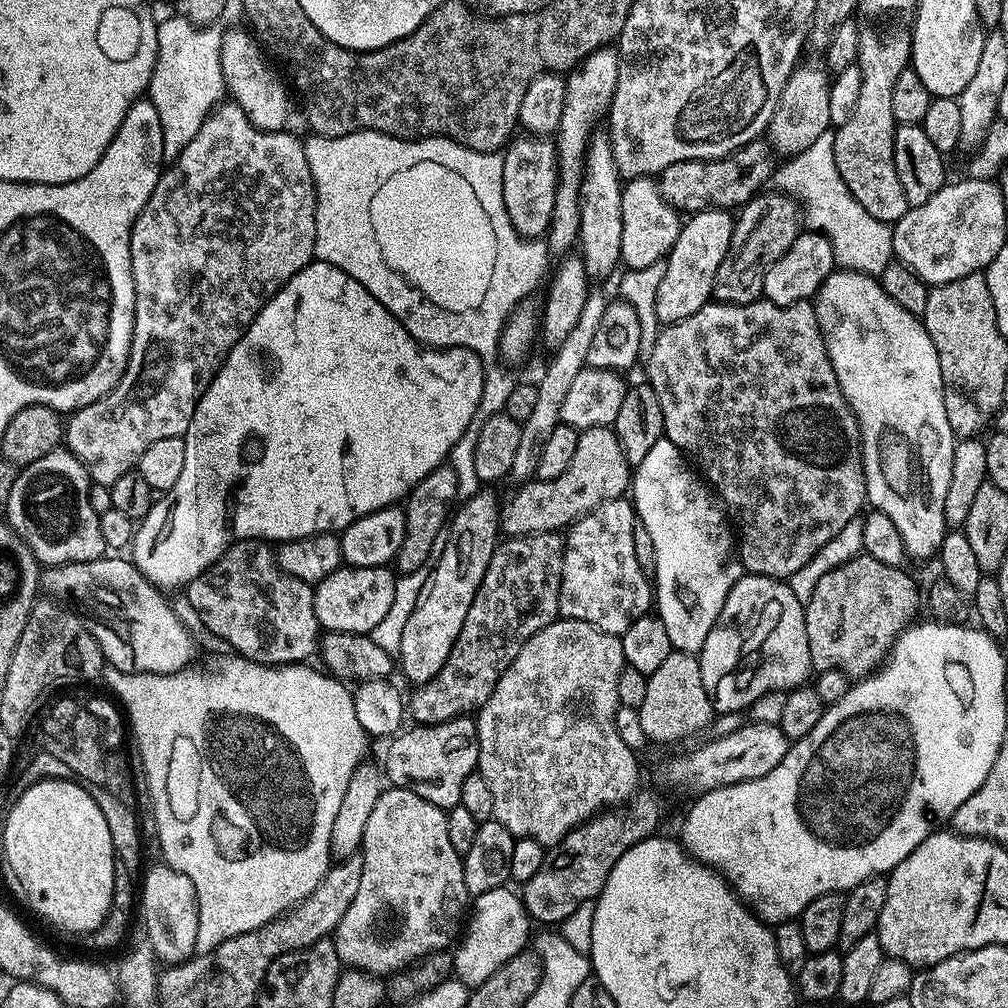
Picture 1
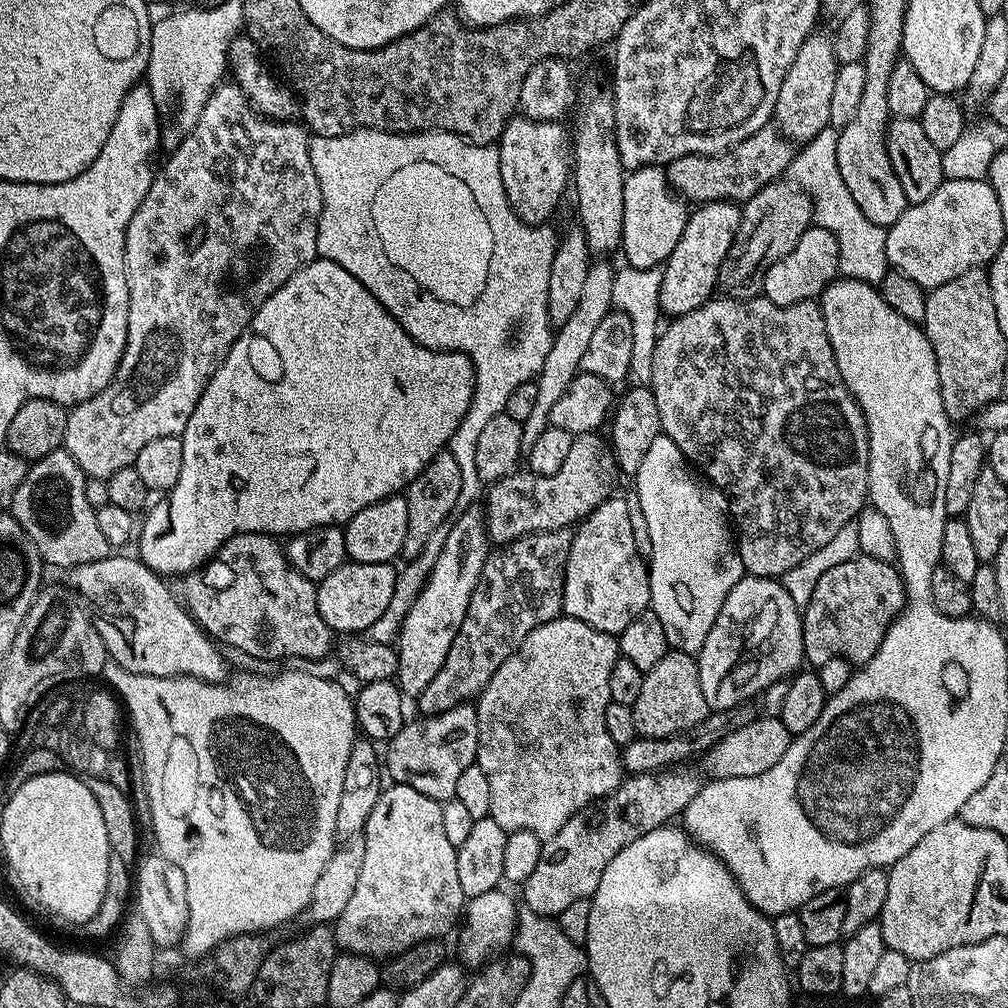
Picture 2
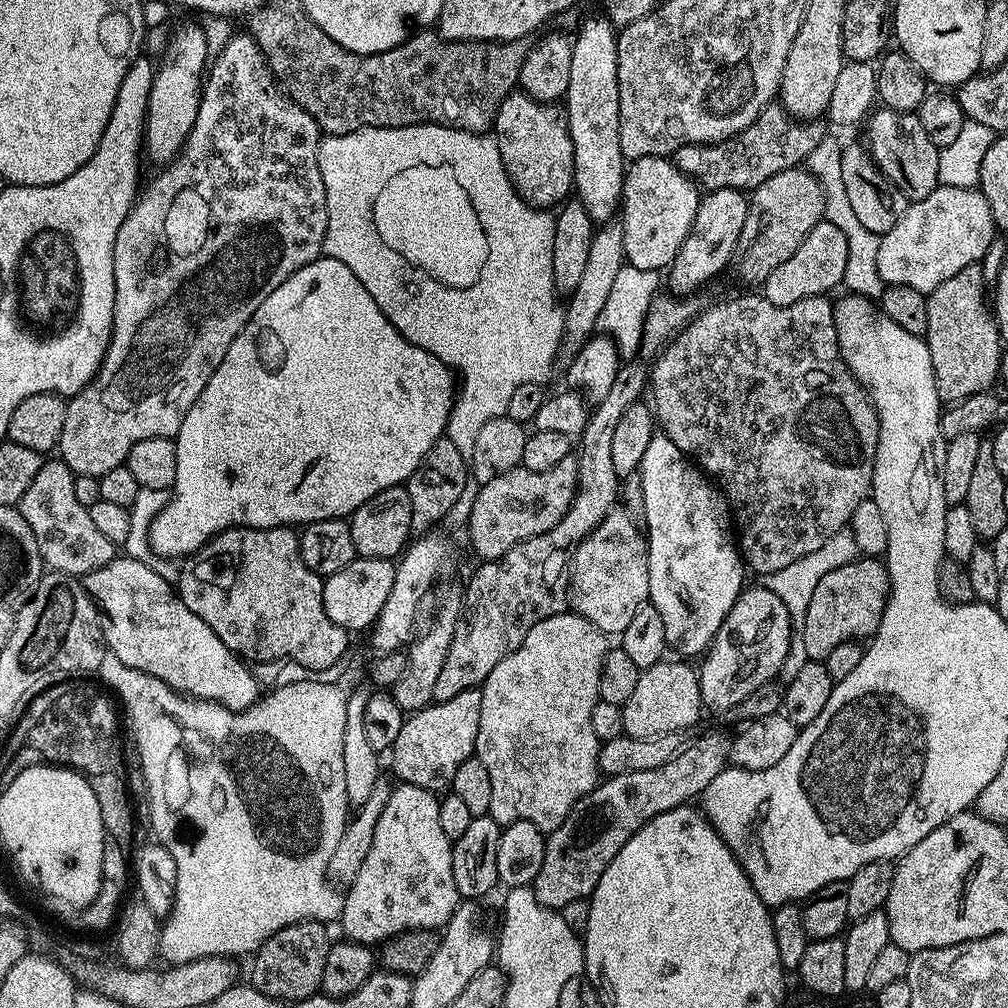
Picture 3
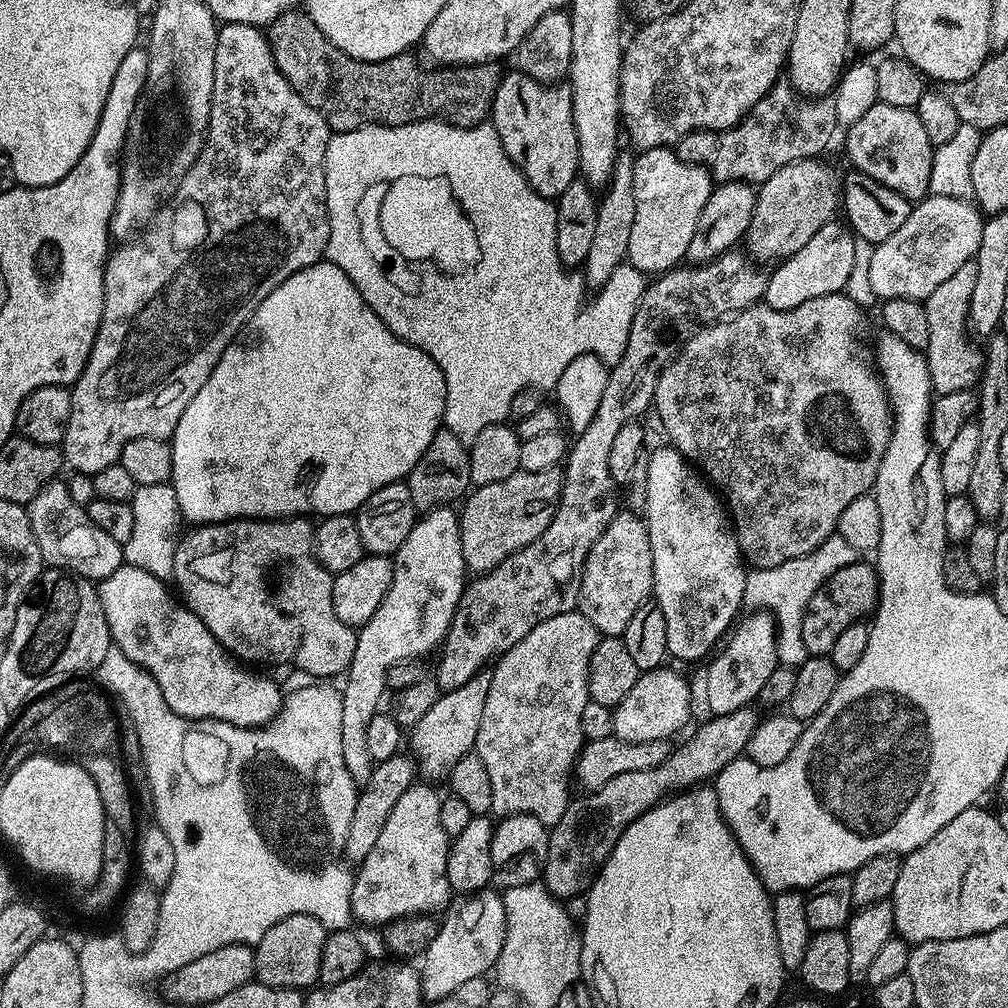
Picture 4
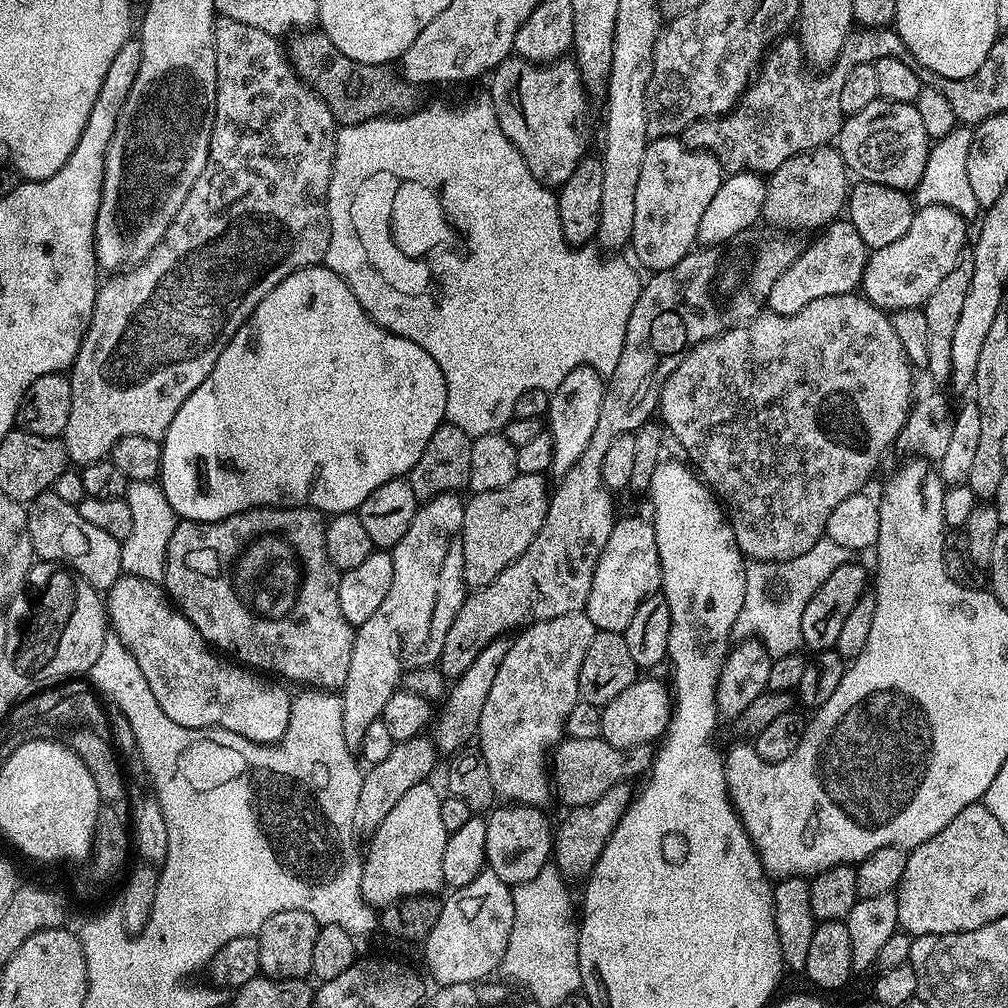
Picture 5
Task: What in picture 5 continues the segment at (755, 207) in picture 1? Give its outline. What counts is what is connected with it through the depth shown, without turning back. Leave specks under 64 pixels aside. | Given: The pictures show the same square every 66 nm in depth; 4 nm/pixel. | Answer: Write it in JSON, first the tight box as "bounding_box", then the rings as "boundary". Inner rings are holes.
{"bounding_box":[763,146,850,230],"boundary":[[[825,146],[803,152],[782,162],[782,166],[778,166],[778,170],[770,173],[766,183],[768,189],[766,190],[763,219],[771,227],[777,230],[796,230],[792,228],[816,228],[815,230],[818,230],[831,224],[845,211],[850,191],[850,173],[844,160],[840,157],[839,151],[835,147]]]}

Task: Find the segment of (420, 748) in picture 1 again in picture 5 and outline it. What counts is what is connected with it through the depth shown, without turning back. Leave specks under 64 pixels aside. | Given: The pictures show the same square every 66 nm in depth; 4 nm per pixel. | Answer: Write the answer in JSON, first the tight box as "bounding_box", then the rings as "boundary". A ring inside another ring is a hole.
{"bounding_box":[430,638,512,753],"boundary":[[[508,638],[492,640],[490,646],[486,646],[486,650],[482,650],[482,654],[478,654],[478,658],[474,658],[471,666],[461,676],[455,677],[453,684],[456,685],[453,688],[451,685],[447,689],[446,699],[442,704],[444,709],[441,712],[439,709],[438,715],[430,728],[431,739],[441,753],[459,753],[465,747],[464,739],[471,732],[473,735],[474,729],[480,722],[482,706],[486,706],[486,698],[490,694],[490,686],[494,682],[494,677],[498,675],[498,666],[502,666],[502,658],[506,658],[511,645],[512,640]]]}

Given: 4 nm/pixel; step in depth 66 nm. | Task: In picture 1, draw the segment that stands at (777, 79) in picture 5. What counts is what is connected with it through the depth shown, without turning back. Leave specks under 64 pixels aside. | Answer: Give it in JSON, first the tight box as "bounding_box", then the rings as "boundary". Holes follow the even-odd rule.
{"bounding_box":[658,138,773,214],"boundary":[[[761,138],[751,140],[730,156],[674,162],[674,166],[666,166],[666,170],[660,172],[658,183],[662,198],[681,214],[705,212],[707,208],[739,210],[771,181],[773,167],[772,145],[767,139]]]}

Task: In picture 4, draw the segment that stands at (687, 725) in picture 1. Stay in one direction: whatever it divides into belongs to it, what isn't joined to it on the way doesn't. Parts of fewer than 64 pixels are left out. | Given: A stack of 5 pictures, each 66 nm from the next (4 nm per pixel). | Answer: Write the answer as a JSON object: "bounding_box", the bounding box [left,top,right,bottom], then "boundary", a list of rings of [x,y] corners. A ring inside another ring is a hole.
{"bounding_box":[612,666,692,742],"boundary":[[[669,666],[641,672],[630,694],[612,709],[612,736],[617,740],[654,742],[668,740],[688,720],[692,712],[692,688]]]}

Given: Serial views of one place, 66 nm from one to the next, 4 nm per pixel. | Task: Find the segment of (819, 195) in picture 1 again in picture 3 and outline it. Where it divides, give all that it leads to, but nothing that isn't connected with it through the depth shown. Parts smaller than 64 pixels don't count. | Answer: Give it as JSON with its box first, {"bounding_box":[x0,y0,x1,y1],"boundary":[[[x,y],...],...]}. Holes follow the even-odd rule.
{"bounding_box":[806,134,885,300],"boundary":[[[832,134],[825,135],[825,138],[808,155],[806,167],[818,183],[824,188],[824,210],[826,219],[834,222],[842,234],[846,234],[846,246],[848,247],[848,261],[846,262],[846,274],[844,275],[843,287],[853,296],[864,296],[867,300],[876,300],[884,293],[885,282],[878,274],[878,246],[880,236],[875,232],[866,230],[862,221],[854,215],[850,207],[850,198],[846,194],[846,185],[842,183],[842,144],[832,137]]]}

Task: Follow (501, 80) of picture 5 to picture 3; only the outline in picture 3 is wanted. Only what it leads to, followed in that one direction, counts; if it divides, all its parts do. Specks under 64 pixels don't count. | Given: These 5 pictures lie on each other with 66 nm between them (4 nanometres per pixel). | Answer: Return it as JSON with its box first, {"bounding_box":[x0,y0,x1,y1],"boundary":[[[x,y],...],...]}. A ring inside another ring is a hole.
{"bounding_box":[494,90,574,210],"boundary":[[[522,90],[514,91],[498,110],[494,135],[504,173],[527,204],[552,210],[573,195],[574,146],[570,142],[568,117],[559,103],[543,104]]]}

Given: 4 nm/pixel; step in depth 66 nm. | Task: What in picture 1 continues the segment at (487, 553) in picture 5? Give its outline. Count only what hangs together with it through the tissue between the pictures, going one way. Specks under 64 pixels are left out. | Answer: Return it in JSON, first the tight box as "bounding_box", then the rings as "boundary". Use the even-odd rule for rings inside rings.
{"bounding_box":[500,427,633,538],"boundary":[[[611,427],[583,429],[578,438],[578,450],[574,450],[574,459],[562,474],[558,474],[558,478],[523,483],[512,501],[503,505],[500,531],[511,538],[567,529],[599,504],[621,499],[629,491],[632,474],[633,469]]]}

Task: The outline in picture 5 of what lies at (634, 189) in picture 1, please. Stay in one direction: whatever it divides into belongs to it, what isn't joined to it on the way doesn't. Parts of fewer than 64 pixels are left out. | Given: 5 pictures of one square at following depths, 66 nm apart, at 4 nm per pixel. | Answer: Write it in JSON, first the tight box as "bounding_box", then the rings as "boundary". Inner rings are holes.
{"bounding_box":[630,136,724,273],"boundary":[[[675,136],[649,139],[634,198],[634,230],[630,241],[630,252],[636,255],[635,263],[641,269],[648,268],[649,273],[661,272],[682,262],[682,258],[697,247],[698,222],[702,222],[702,213],[710,206],[714,194],[718,194],[718,186],[724,178],[720,163],[710,153],[690,150]]]}

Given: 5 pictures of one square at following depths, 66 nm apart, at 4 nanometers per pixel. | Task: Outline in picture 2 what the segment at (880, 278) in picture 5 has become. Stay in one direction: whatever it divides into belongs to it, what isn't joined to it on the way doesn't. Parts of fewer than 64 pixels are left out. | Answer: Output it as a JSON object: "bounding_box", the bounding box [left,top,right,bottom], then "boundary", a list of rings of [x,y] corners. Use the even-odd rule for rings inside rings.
{"bounding_box":[886,179,1006,290],"boundary":[[[987,179],[982,180],[950,180],[926,198],[926,202],[909,204],[902,215],[887,229],[886,258],[895,271],[906,274],[914,282],[918,282],[925,290],[931,290],[950,282],[950,278],[958,278],[958,274],[966,274],[971,268],[984,268],[991,264],[1000,247],[1006,243],[1006,229],[1002,226],[1002,209],[998,206],[998,194],[994,194],[992,185]]]}

